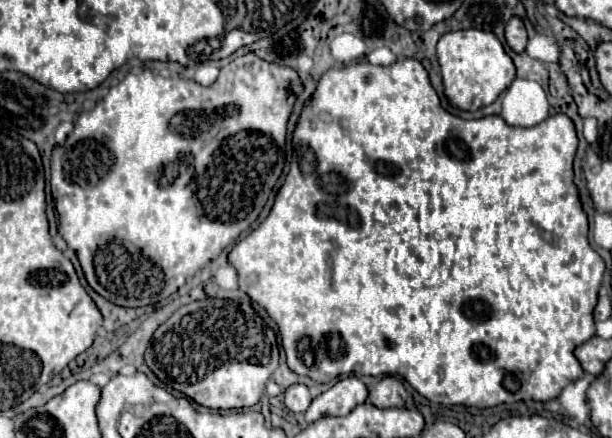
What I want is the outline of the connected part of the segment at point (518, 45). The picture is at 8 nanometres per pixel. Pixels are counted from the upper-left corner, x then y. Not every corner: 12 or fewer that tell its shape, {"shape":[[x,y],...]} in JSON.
{"shape":[[511,17],[505,41],[517,53],[527,45],[521,17]]}

